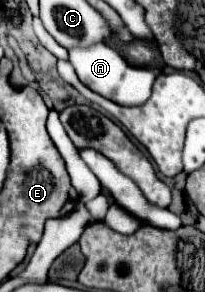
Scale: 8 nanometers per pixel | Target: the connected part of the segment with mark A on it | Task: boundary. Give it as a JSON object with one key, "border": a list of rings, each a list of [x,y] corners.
{"border":[[[97,43],[97,45],[85,47],[85,49],[71,49],[69,63],[75,67],[79,79],[89,89],[111,99],[117,105],[127,105],[127,107],[143,105],[151,95],[155,73],[151,69],[145,69],[145,67],[131,67],[115,49],[111,49],[105,43]]]}

